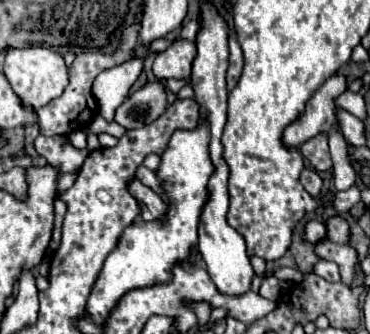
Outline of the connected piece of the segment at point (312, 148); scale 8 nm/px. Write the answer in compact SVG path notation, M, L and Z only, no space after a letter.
M319 135L315 139L309 139L307 143L303 143L301 153L305 159L309 159L311 167L321 173L331 169L331 157L329 157L329 145L327 145L327 137Z

